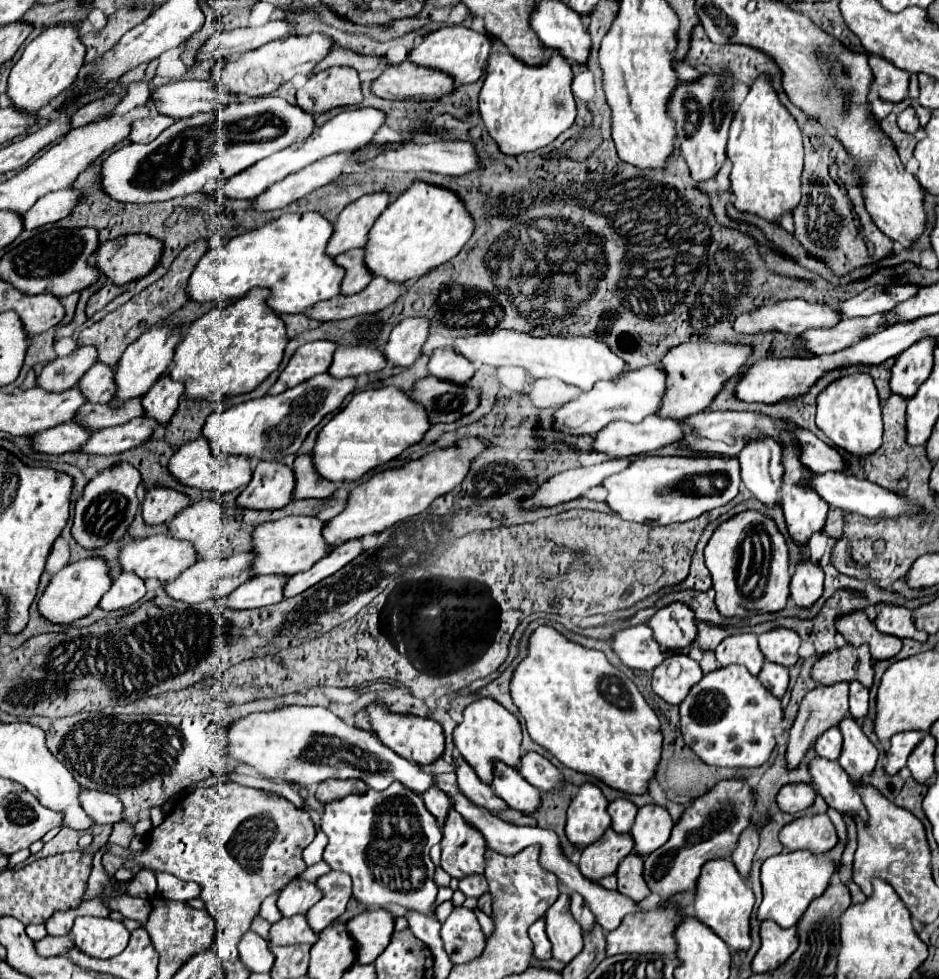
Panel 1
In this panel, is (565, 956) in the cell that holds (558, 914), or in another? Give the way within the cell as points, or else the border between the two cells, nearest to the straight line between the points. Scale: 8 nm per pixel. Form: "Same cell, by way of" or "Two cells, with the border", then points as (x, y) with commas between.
Same cell, by way of (564, 947)

